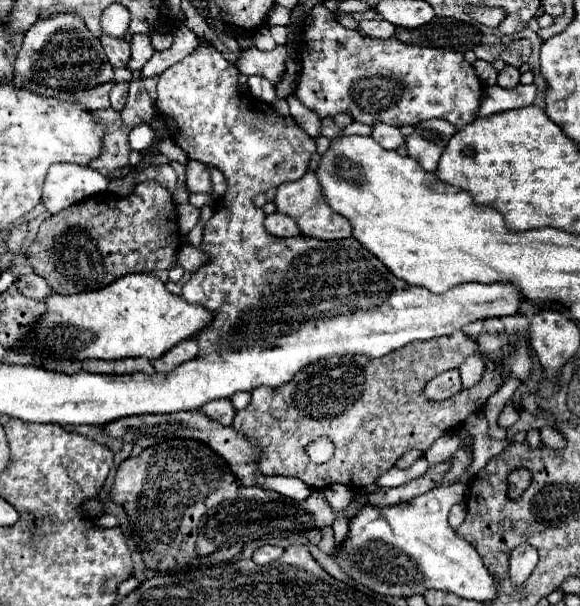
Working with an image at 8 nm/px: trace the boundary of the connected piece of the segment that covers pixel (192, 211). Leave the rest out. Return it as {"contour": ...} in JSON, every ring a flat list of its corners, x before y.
{"contour":[[192,204,178,206,178,226,180,226,180,232,188,234,198,224,198,216,200,216,200,210,194,208]]}

